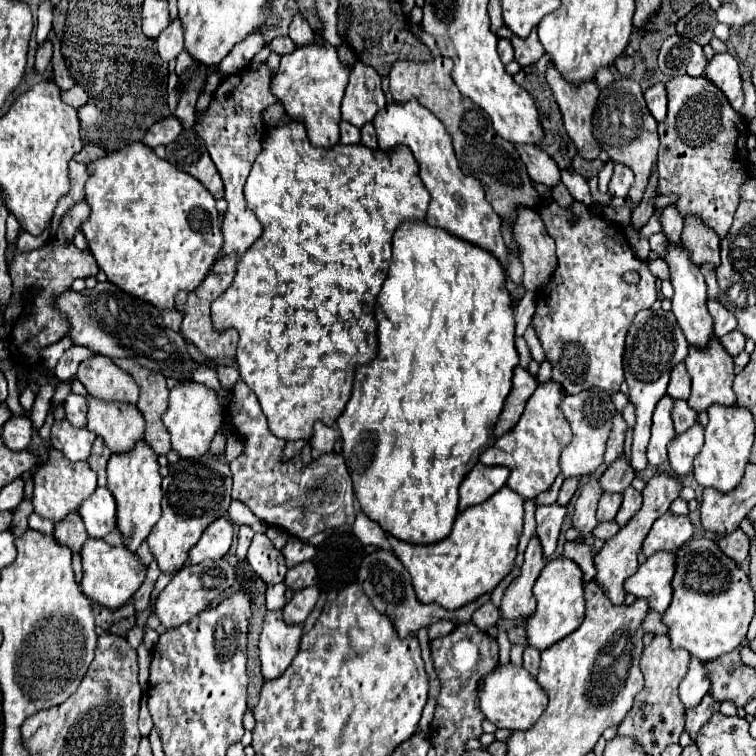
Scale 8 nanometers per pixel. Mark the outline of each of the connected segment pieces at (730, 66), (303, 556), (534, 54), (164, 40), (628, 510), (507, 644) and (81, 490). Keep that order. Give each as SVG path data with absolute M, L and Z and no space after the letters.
M728 52L716 54L714 60L706 66L704 78L712 80L714 86L718 86L728 102L732 102L732 108L738 112L744 104L744 92L742 92L742 78L738 70L738 62Z
M290 538L290 540L286 542L286 546L282 548L282 554L284 554L284 558L286 558L286 566L288 566L288 568L294 568L294 566L300 564L300 562L312 560L312 556L316 554L316 548L310 546L310 544L300 542L298 538Z
M536 28L530 32L530 36L526 40L518 38L518 36L512 36L510 38L512 46L514 46L514 60L520 64L520 66L528 66L528 64L534 64L542 54L544 54L544 46L540 44L538 40L538 32Z
M172 20L170 26L156 40L158 56L164 62L170 62L182 52L182 48L184 48L184 32L182 32L182 26L180 26L180 20Z
M628 486L624 492L622 492L622 504L620 504L620 510L616 514L616 522L620 526L624 526L642 506L642 494L638 490L634 490L632 486Z
M498 628L497 642L499 645L499 666L503 666L510 662L512 644L508 639L507 632L501 628Z
M52 448L48 450L46 460L40 462L40 466L36 466L34 472L34 496L32 496L34 512L44 518L50 518L52 522L58 522L66 518L68 512L78 510L80 502L84 502L88 494L92 494L94 490L96 490L96 472L88 466L88 462L68 462L60 452Z

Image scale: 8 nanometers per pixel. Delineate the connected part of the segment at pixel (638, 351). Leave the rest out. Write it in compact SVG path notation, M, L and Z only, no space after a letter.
M642 310L636 314L628 336L626 336L626 350L624 350L624 372L628 382L628 398L636 404L636 426L634 426L634 440L632 440L632 468L636 472L642 472L648 466L646 460L646 448L650 440L650 424L652 424L652 412L656 402L666 394L666 386L670 380L670 370L684 362L688 354L688 342L684 342L684 334L674 318L672 312L664 310Z

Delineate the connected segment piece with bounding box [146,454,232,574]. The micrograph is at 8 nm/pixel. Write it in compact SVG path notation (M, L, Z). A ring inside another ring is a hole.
M212 454L196 460L178 460L170 466L168 476L162 480L162 518L146 540L162 572L178 572L186 564L188 550L200 540L202 532L216 518L226 516L232 502L230 490L232 472L224 460L216 460Z

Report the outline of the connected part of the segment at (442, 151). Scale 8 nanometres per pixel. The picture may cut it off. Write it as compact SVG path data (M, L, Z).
M410 100L406 104L388 104L384 110L380 110L372 122L378 132L378 144L382 152L390 152L396 146L408 146L414 154L414 158L420 164L420 178L430 192L432 200L428 206L426 222L434 228L444 228L452 236L458 236L462 240L468 240L470 244L476 244L478 248L490 252L496 256L502 264L502 268L508 268L508 248L500 234L500 216L494 214L492 206L484 198L484 190L480 186L480 180L466 178L456 162L454 150L452 150L452 138L448 136L444 124L438 122L438 118L424 108L418 100Z

